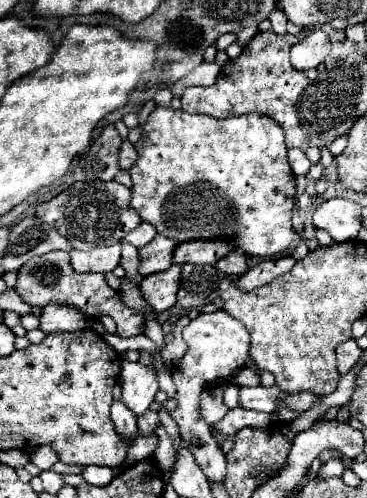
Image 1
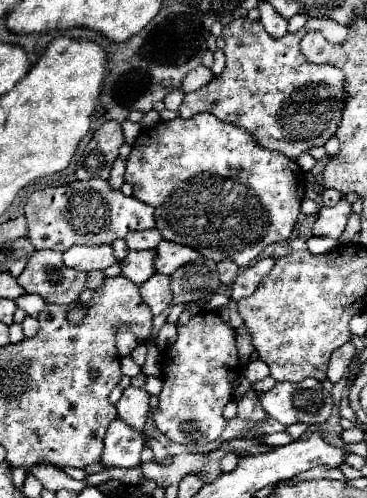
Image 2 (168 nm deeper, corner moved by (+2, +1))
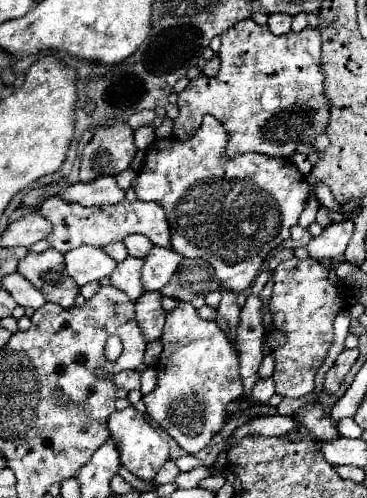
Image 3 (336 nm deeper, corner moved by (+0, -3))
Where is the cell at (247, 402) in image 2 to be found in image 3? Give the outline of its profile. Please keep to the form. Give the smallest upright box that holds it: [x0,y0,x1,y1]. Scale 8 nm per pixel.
[246,378,274,406]

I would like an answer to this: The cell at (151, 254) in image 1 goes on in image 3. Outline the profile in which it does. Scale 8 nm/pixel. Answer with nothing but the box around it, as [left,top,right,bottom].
[110,256,144,300]

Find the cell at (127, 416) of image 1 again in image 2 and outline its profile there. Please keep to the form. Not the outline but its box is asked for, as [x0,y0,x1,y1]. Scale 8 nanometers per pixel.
[102,420,144,468]

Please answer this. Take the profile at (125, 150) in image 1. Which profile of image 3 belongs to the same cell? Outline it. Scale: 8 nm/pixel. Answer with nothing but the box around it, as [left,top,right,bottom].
[62,176,124,206]

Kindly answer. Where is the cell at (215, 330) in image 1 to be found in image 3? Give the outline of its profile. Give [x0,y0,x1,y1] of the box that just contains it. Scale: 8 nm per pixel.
[144,302,244,454]

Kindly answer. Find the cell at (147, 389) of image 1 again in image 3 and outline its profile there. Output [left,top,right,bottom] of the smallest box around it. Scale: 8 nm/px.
[108,406,170,482]

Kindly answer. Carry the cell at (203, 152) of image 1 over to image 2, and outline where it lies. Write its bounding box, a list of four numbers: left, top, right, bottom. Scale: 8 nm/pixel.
[124,112,306,268]

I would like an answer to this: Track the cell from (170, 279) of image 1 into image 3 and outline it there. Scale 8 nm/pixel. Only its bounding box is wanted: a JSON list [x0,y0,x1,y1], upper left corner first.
[136,292,166,342]

